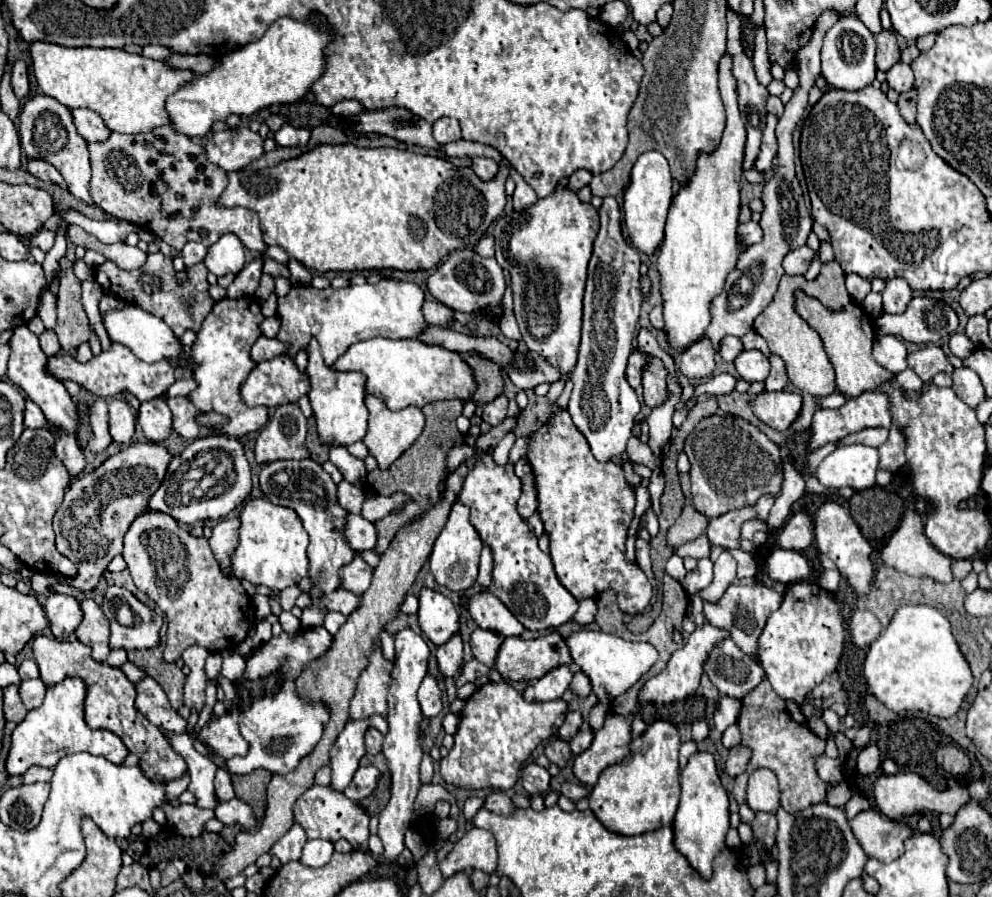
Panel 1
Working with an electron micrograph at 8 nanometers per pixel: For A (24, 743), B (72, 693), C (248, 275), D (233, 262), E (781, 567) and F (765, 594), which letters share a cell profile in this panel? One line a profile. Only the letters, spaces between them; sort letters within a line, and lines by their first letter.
A B
C
D
E
F

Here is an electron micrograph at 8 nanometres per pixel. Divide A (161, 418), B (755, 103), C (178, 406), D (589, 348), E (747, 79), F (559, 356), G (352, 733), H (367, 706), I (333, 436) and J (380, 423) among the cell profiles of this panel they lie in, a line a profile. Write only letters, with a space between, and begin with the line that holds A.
A
B E
C
D
F
G
H
I
J

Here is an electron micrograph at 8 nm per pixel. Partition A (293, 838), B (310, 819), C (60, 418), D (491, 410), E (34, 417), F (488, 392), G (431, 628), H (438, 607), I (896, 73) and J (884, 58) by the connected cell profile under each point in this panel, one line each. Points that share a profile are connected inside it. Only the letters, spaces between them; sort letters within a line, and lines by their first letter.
A
B
C
D
E
F
G H
I
J

